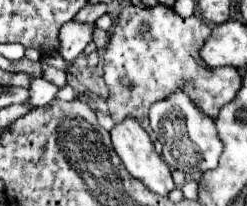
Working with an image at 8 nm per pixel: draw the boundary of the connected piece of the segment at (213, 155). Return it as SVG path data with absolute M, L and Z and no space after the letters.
M174 92L166 100L152 104L148 118L152 130L158 132L158 140L164 146L162 158L170 168L182 170L186 174L196 174L196 172L206 172L216 168L218 158L222 154L222 142L218 140L214 120L202 114L184 92Z

